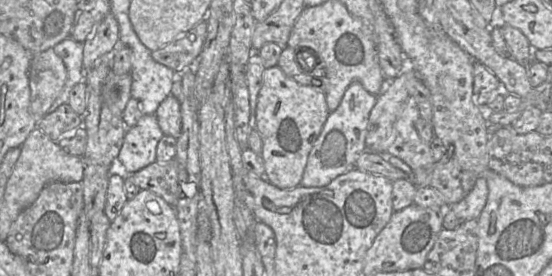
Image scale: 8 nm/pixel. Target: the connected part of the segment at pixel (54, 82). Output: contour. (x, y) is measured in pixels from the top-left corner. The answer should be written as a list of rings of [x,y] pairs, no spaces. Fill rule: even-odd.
[[[49,49],[33,56],[28,79],[30,112],[37,125],[61,94],[67,80],[67,70],[53,49]]]

